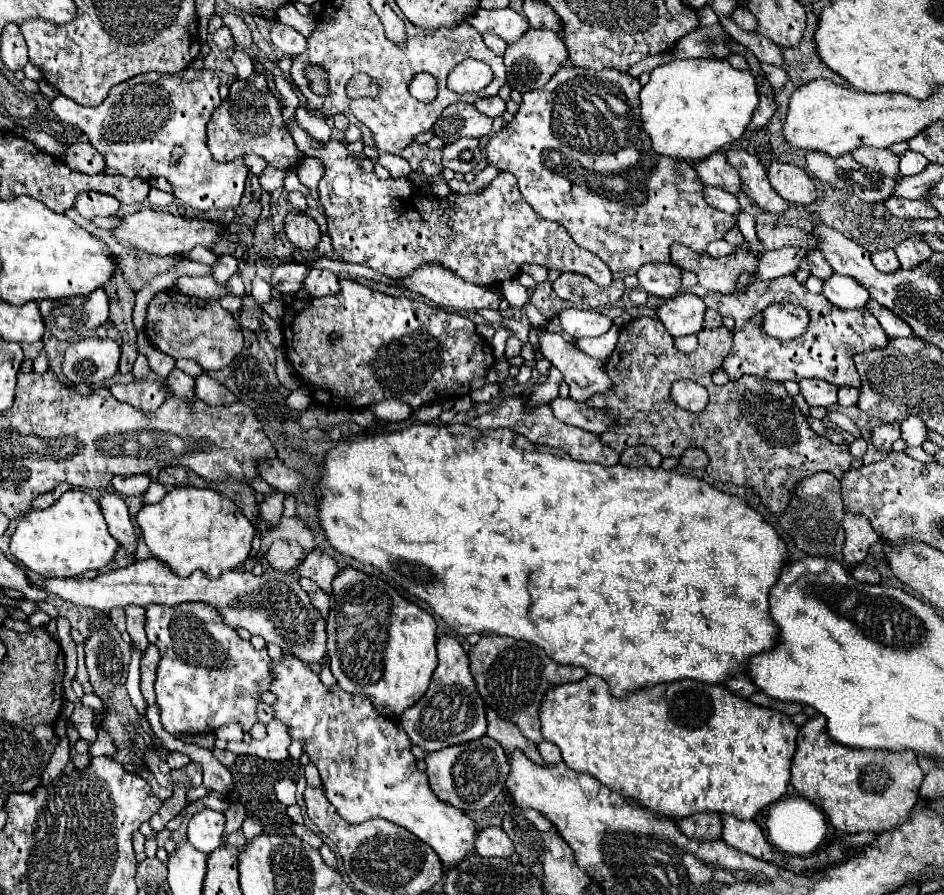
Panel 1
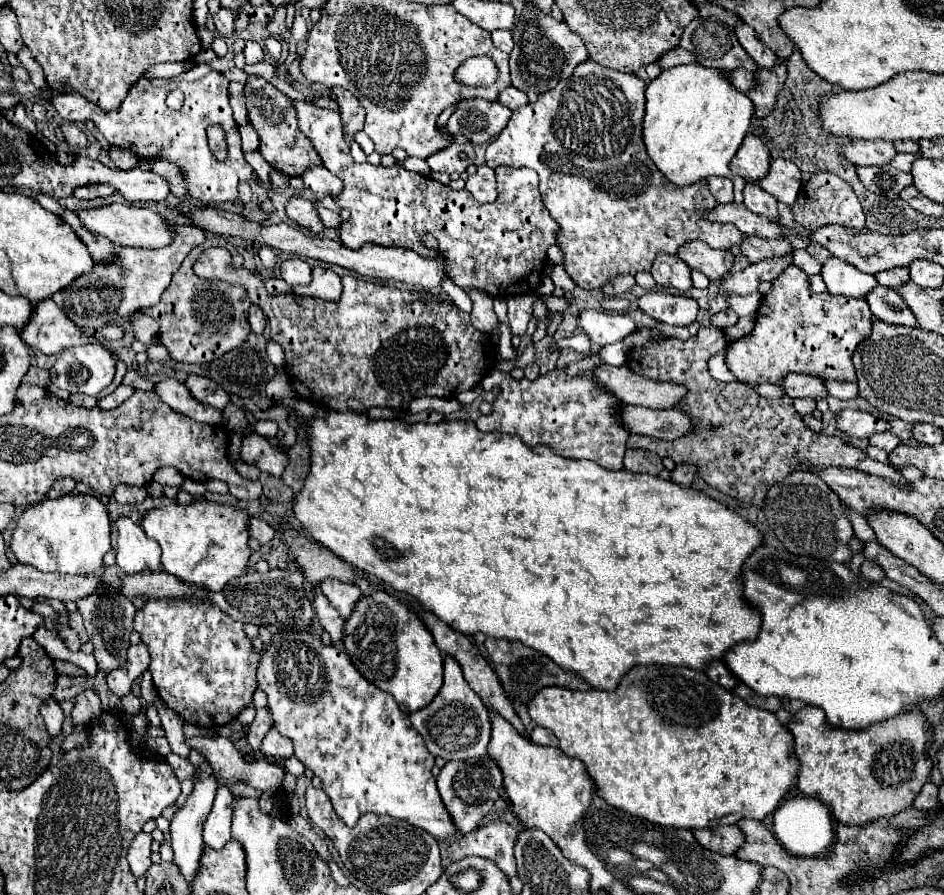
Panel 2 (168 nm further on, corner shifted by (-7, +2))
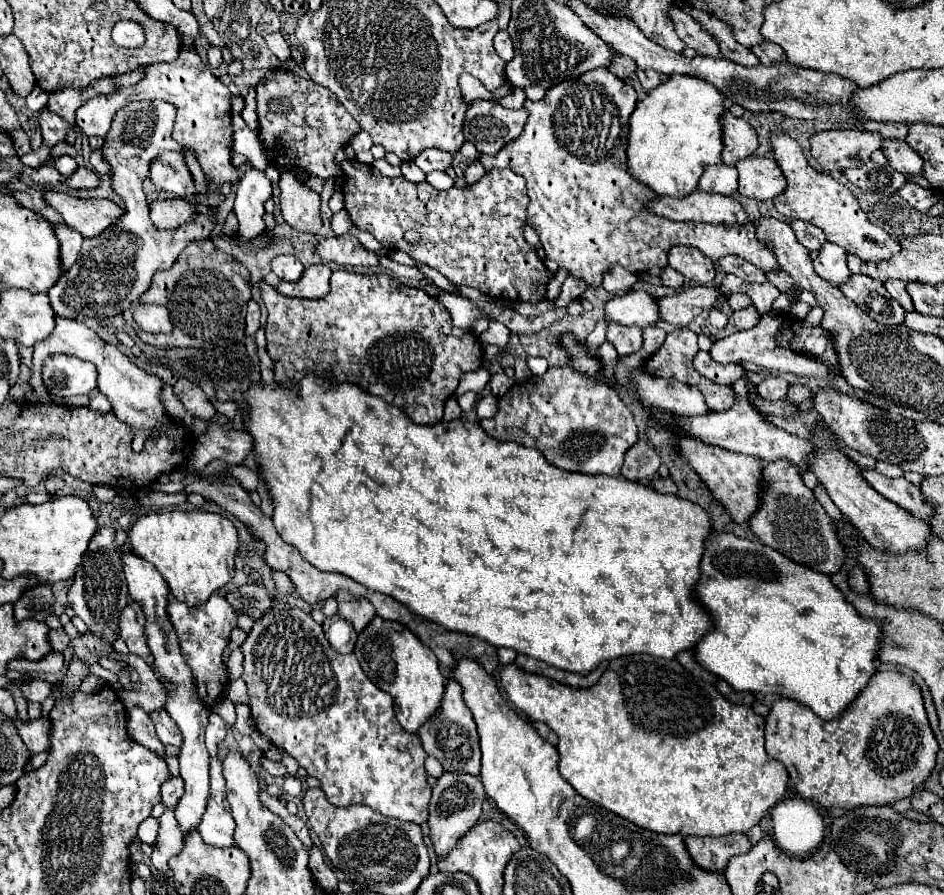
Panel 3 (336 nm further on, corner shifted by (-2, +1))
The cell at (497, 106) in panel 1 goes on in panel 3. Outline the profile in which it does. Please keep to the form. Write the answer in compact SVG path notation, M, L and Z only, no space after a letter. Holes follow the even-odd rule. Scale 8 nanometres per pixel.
M514 89L514 93L510 93L510 95L500 99L500 105L502 107L510 107L510 109L520 109L524 105L524 101L526 101L524 91L522 89Z

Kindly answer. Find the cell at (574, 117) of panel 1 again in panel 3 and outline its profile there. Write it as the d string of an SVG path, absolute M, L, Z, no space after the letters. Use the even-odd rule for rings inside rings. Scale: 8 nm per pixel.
M606 69L588 71L578 79L550 87L540 101L524 101L524 107L528 109L530 117L520 139L508 143L496 155L480 157L480 163L488 171L506 167L526 179L530 195L526 223L538 233L546 255L558 265L566 267L572 275L584 279L590 287L598 287L602 283L602 275L616 265L624 265L632 273L642 273L650 267L666 267L668 249L672 245L692 245L712 261L718 261L724 255L738 255L760 267L762 271L780 271L774 253L760 245L760 241L756 239L754 225L750 221L744 225L670 221L656 217L636 205L636 199L650 199L650 189L644 189L644 185L632 181L632 177L628 177L628 171L624 169L624 149L628 145L628 117L634 105L636 91L632 85L626 85L622 79L618 79Z

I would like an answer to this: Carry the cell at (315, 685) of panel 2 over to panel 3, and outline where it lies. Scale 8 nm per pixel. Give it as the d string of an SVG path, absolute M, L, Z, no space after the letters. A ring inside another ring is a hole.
M274 605L254 621L254 627L244 639L240 651L244 653L242 679L248 687L248 705L256 729L276 747L294 757L308 775L320 779L322 791L332 805L348 807L352 803L360 803L386 817L416 825L426 823L426 789L432 789L424 769L428 755L422 749L418 735L410 735L400 729L392 697L380 691L364 675L354 653L340 655L330 647L322 627L310 613L282 605Z

